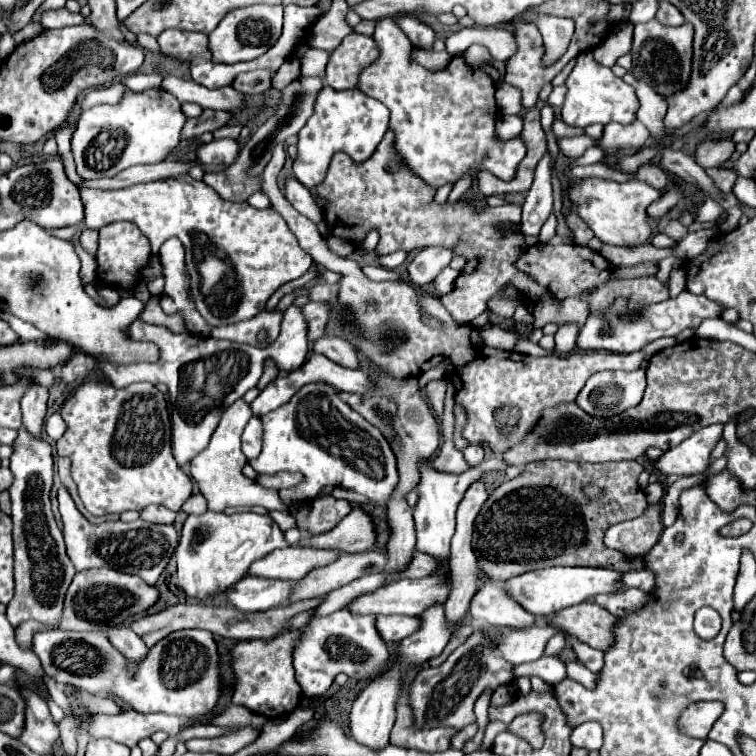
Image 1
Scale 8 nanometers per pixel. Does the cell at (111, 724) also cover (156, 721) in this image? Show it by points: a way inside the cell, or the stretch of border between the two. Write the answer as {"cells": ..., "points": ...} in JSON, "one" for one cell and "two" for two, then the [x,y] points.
{"cells":"one","points":[[134,727]]}

